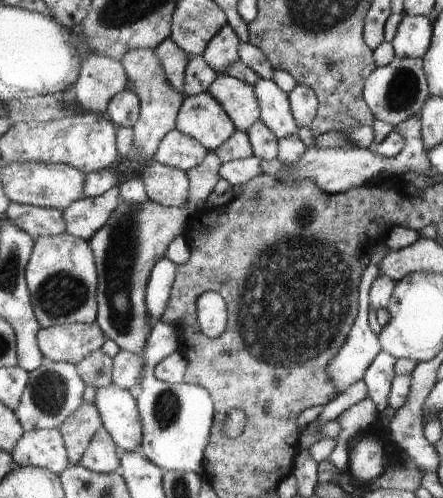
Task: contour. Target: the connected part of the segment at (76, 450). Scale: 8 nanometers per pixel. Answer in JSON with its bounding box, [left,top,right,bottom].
[60,400,103,467]

